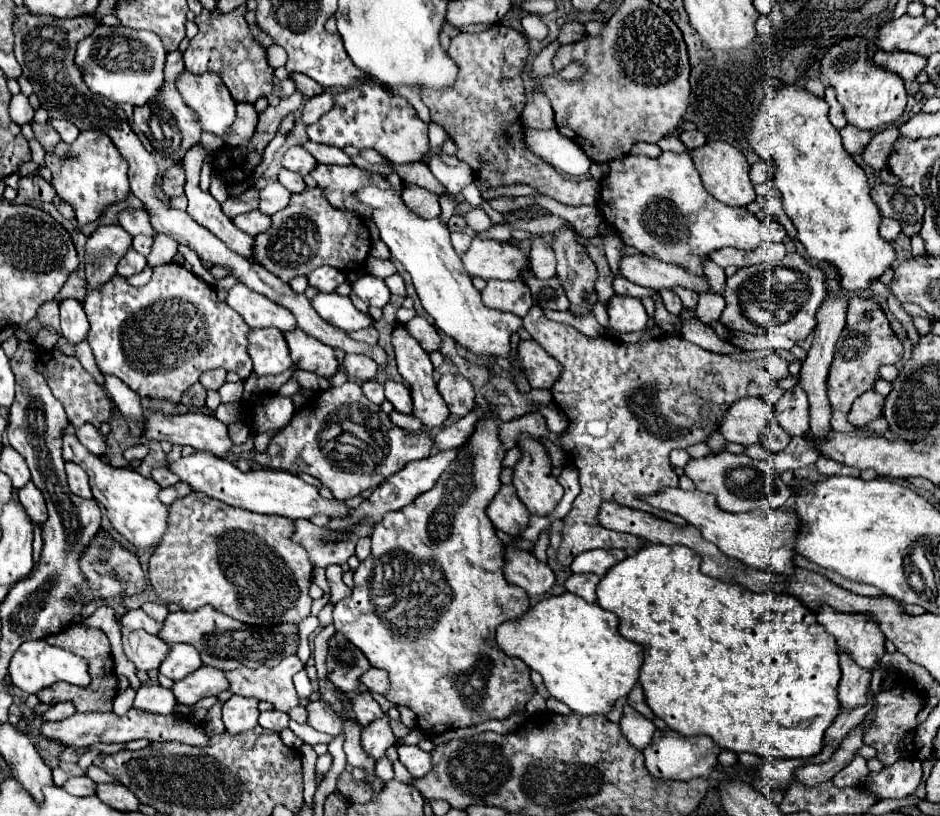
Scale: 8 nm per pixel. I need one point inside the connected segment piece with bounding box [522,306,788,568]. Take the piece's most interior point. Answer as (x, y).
(629, 406)

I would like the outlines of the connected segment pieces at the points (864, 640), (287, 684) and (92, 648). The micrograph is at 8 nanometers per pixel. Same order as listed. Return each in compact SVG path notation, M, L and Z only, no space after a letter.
M824 604L818 608L816 618L836 638L838 648L844 648L858 666L874 670L884 656L886 638L870 614L842 614Z
M298 656L284 658L278 666L268 668L234 668L226 670L226 678L230 680L230 694L240 694L256 700L270 702L276 710L288 712L298 706L298 694L292 684L292 676L302 670L304 664Z
M68 626L64 628L64 632L54 634L54 636L46 636L44 642L70 650L82 658L88 660L90 666L90 674L92 674L92 684L88 688L78 688L78 686L70 686L66 682L56 682L48 688L44 688L42 692L38 692L38 700L42 704L58 704L58 702L72 702L76 712L112 712L112 702L118 694L118 678L114 672L114 660L112 660L112 652L110 652L110 642L106 638L106 634L102 630L96 628L84 628L84 626Z

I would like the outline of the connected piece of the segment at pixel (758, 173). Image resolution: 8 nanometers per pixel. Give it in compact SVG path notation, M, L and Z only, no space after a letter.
M758 160L756 164L750 166L750 180L752 184L762 184L762 182L768 182L772 178L774 170L770 164L766 164L764 160Z

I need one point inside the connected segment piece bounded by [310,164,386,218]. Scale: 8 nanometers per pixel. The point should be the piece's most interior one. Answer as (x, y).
(339, 183)

